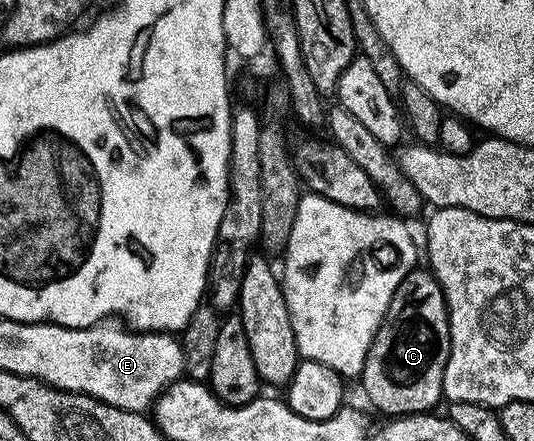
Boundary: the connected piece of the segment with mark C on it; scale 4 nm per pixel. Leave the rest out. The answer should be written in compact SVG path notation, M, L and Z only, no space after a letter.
M417 267L410 275L406 275L406 279L402 279L402 287L394 291L394 299L390 303L386 319L370 347L362 378L364 393L368 396L369 403L378 412L385 413L385 418L388 419L431 414L435 410L432 408L439 401L445 400L444 380L451 354L452 328L448 318L446 295L431 268Z

